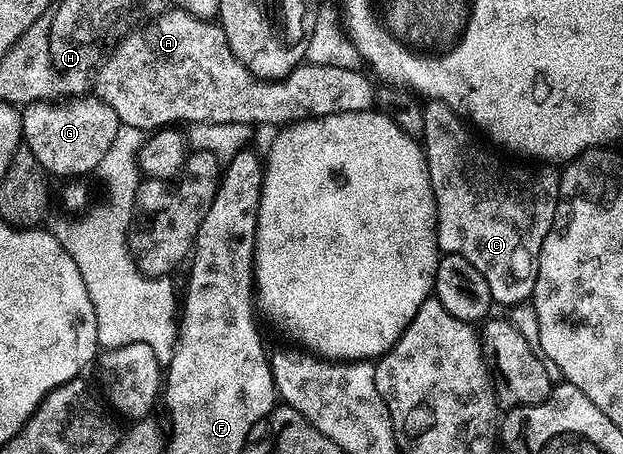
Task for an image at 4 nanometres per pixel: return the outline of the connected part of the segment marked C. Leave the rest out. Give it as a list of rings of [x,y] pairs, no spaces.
[[[440,99],[423,103],[421,146],[427,157],[427,168],[435,198],[435,232],[440,252],[460,255],[485,277],[489,293],[496,304],[526,303],[535,288],[541,245],[553,225],[559,204],[560,172],[551,165],[510,167],[491,151],[486,151],[471,136],[472,128]]]

